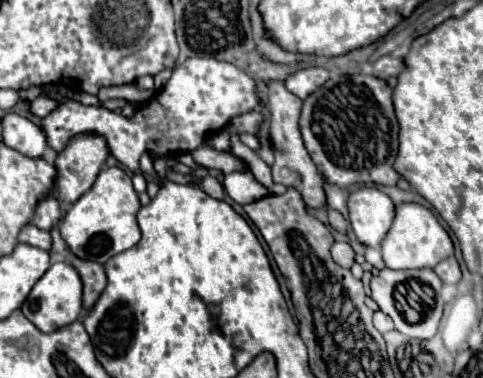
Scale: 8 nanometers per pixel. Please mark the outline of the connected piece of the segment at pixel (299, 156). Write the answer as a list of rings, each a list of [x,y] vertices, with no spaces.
[[[271,82],[267,84],[269,88],[269,112],[271,112],[271,126],[269,126],[269,134],[271,134],[271,140],[275,144],[275,164],[271,166],[273,170],[273,182],[279,182],[287,188],[295,188],[305,206],[309,208],[321,208],[327,204],[327,198],[325,198],[325,190],[323,190],[323,180],[317,172],[317,166],[313,164],[311,156],[307,154],[305,146],[303,146],[303,140],[301,140],[301,134],[299,134],[299,114],[301,114],[301,100],[291,94],[283,82]]]

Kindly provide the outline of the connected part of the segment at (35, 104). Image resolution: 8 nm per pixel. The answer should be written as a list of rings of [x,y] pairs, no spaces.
[[[39,96],[39,98],[35,98],[35,100],[31,102],[31,112],[33,112],[35,116],[43,118],[43,116],[47,116],[49,112],[53,112],[57,106],[59,106],[57,100],[53,100],[53,98],[49,98],[49,96]]]

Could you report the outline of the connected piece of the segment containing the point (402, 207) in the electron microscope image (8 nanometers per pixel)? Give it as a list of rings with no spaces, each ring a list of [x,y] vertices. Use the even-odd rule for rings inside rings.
[[[399,204],[393,226],[383,238],[381,254],[385,266],[391,270],[435,268],[443,258],[449,258],[453,254],[453,242],[429,208],[419,204]]]

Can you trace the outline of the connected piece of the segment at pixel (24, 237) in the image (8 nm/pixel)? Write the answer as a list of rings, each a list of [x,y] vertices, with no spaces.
[[[27,224],[23,226],[23,230],[19,232],[19,242],[37,246],[41,250],[49,250],[51,248],[51,234],[45,230],[39,230],[35,224]]]

